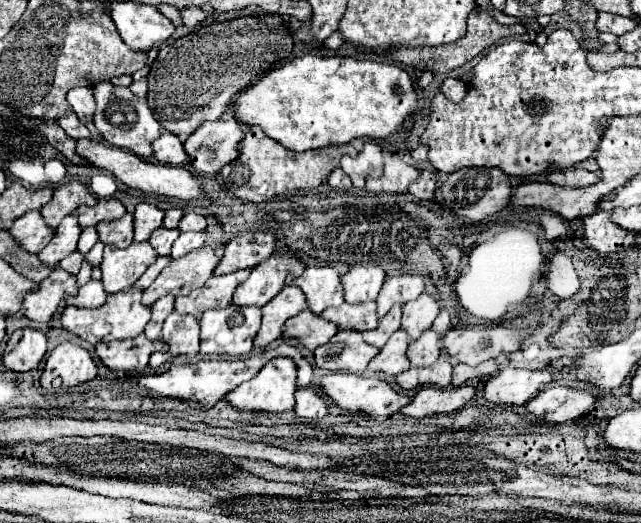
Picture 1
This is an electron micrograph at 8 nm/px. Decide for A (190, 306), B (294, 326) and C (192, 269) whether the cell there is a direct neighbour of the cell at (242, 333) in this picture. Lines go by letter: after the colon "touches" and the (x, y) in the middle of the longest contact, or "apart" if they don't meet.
A: touches (215, 308)
B: apart
C: apart

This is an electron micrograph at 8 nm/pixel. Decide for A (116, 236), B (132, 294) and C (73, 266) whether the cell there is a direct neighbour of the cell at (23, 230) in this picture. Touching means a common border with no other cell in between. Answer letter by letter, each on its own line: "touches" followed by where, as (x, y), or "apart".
A: apart
B: apart
C: apart

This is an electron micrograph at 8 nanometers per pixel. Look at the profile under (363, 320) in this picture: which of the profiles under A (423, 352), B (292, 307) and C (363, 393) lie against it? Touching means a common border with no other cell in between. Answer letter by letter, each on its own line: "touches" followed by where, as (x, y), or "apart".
A: apart
B: apart
C: apart

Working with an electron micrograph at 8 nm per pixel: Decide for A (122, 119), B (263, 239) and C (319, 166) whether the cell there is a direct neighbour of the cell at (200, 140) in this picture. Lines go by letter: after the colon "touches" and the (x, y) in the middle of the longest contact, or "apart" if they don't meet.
A: apart
B: apart
C: touches (235, 157)

